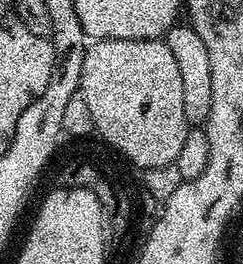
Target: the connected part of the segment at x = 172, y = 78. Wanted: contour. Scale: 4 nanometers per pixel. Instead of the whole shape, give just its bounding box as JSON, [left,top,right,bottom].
[79,39,189,169]

